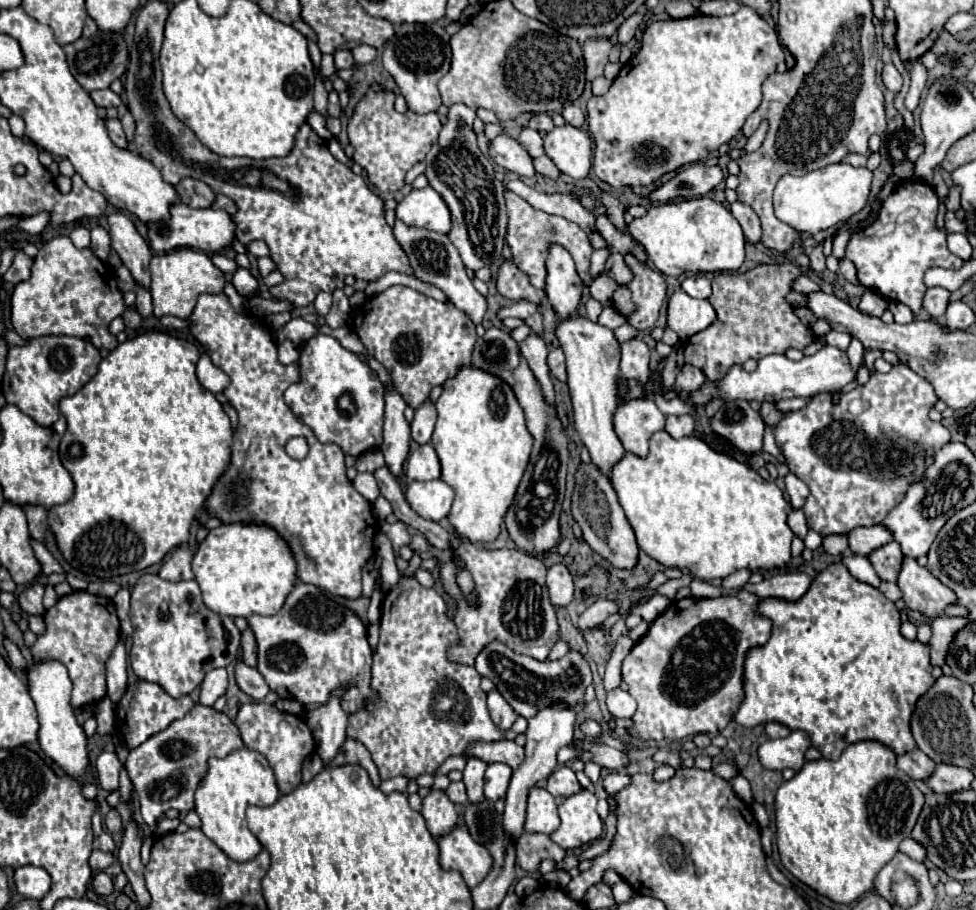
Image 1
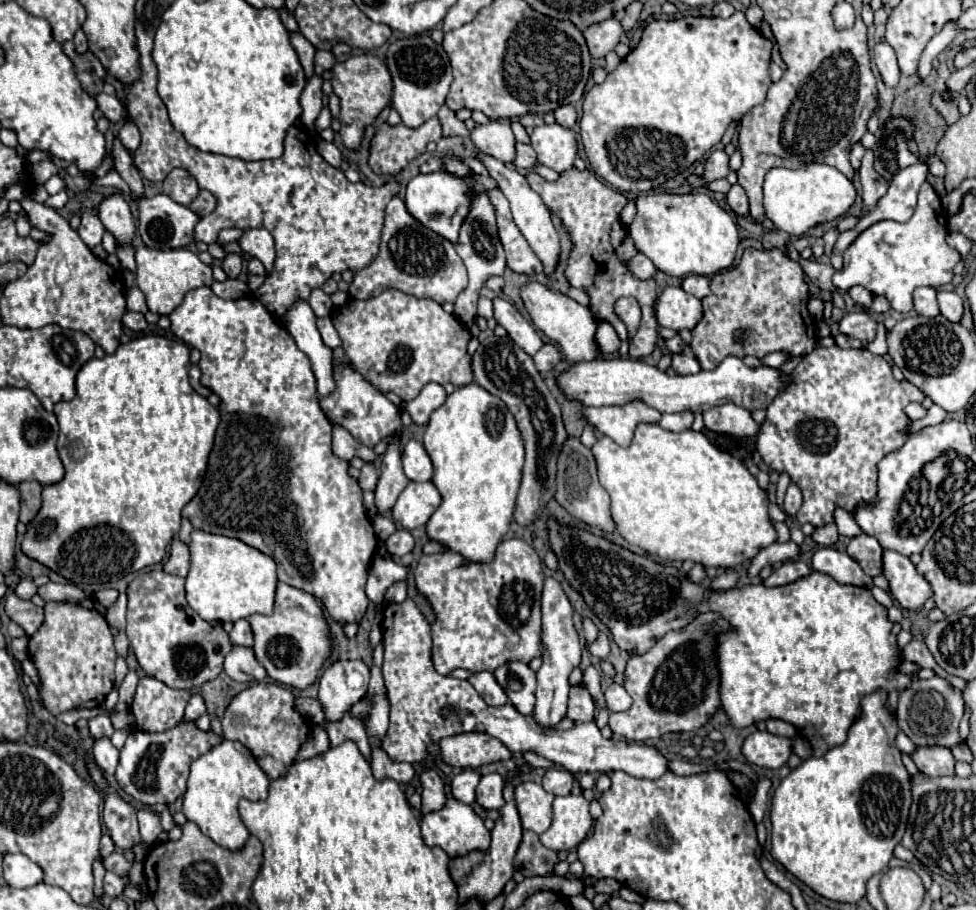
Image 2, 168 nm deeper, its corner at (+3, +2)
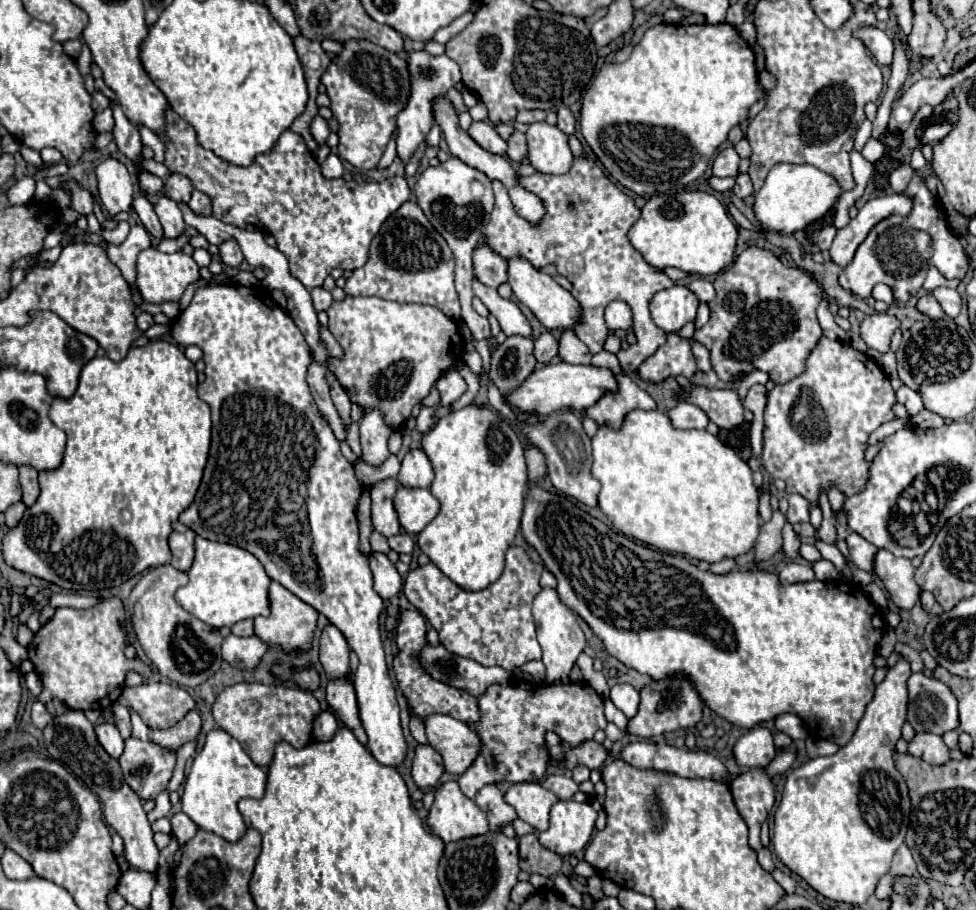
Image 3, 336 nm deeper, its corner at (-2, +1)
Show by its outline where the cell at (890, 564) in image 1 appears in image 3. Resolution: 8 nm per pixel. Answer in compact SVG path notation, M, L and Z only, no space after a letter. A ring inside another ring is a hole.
M852 532L848 538L846 538L846 544L848 544L848 552L850 552L850 560L852 564L856 564L860 570L866 570L866 572L872 572L874 568L874 554L876 554L876 546L872 546L868 540L864 540L860 534Z

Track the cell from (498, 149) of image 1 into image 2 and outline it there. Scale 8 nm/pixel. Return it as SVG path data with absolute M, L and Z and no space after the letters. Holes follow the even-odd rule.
M491 121L487 125L477 125L471 131L471 141L481 153L499 159L505 165L511 165L515 161L515 137L507 121Z

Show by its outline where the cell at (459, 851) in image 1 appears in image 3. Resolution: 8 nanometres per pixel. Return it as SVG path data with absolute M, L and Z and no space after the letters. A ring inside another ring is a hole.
M448 780L434 792L434 804L428 814L430 830L444 842L470 838L488 832L488 820L474 800L460 792L458 782Z

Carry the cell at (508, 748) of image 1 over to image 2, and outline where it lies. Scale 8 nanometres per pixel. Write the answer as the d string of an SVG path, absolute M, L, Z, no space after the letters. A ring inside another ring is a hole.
M461 733L441 741L441 757L453 767L479 767L511 759L511 751L487 733Z

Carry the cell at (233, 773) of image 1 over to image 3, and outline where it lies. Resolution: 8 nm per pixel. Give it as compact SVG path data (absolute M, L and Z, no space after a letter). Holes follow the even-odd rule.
M210 730L202 750L194 756L192 770L186 776L182 792L182 812L196 822L196 826L218 834L230 842L236 842L244 836L246 824L238 812L240 798L262 798L266 788L266 772L256 766L250 756L244 752L240 742L224 730Z

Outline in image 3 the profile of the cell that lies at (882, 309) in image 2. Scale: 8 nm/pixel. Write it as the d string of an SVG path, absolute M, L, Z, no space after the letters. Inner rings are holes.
M877 284L872 290L872 297L876 301L887 303L889 306L895 303L891 288L885 284Z

